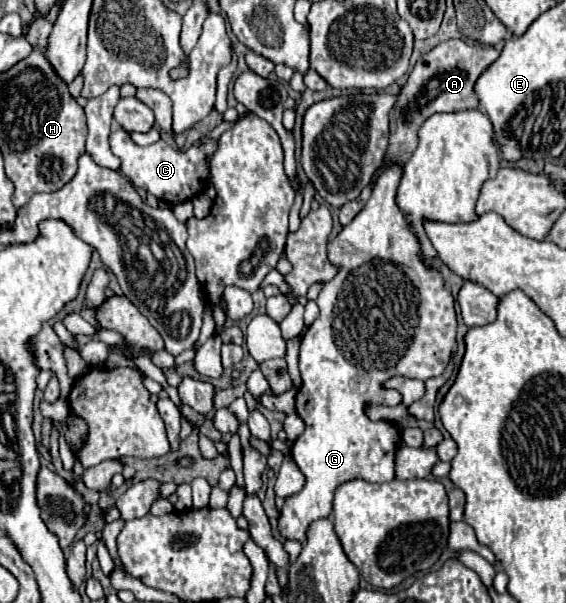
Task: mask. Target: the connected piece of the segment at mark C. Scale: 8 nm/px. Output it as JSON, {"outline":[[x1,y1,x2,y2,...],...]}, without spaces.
{"outline":[[117,129,109,137,111,153,121,159,121,173,139,189,145,189,147,193,153,193,157,199,165,199,169,205,189,201,193,195,199,195,209,177,209,161,213,153,217,151,217,141,209,137,197,139,187,151,173,149,163,139,157,143,151,143,147,147,139,147,131,141,129,133,125,129]]}

